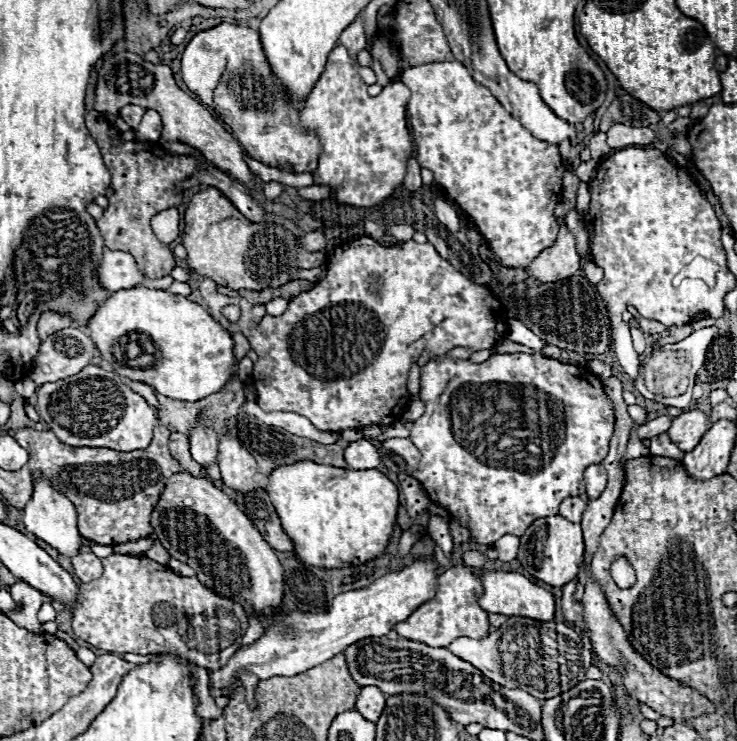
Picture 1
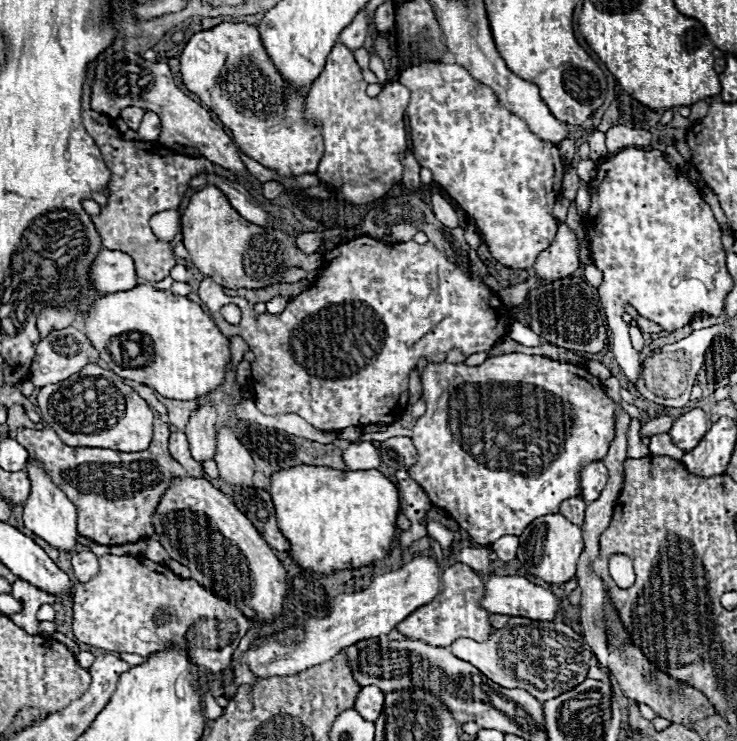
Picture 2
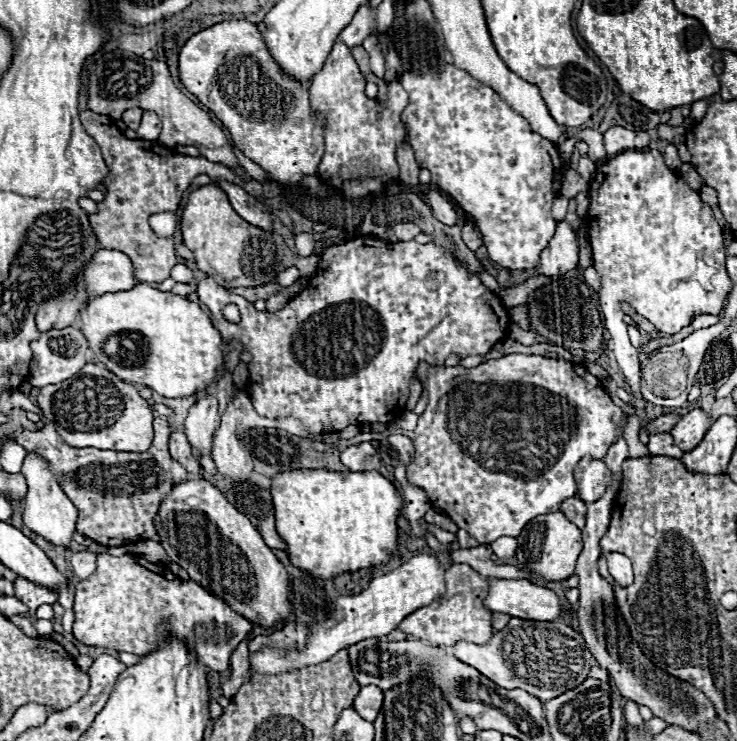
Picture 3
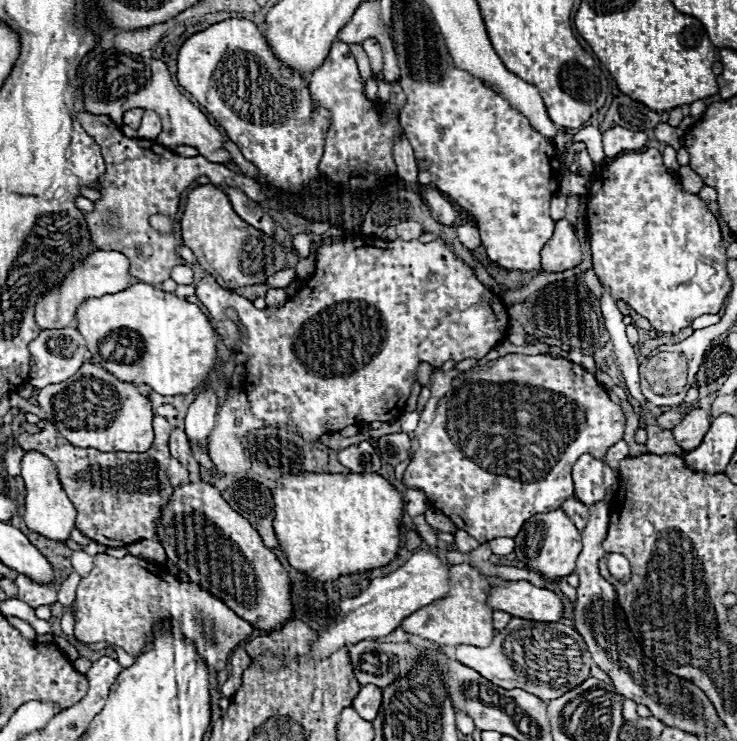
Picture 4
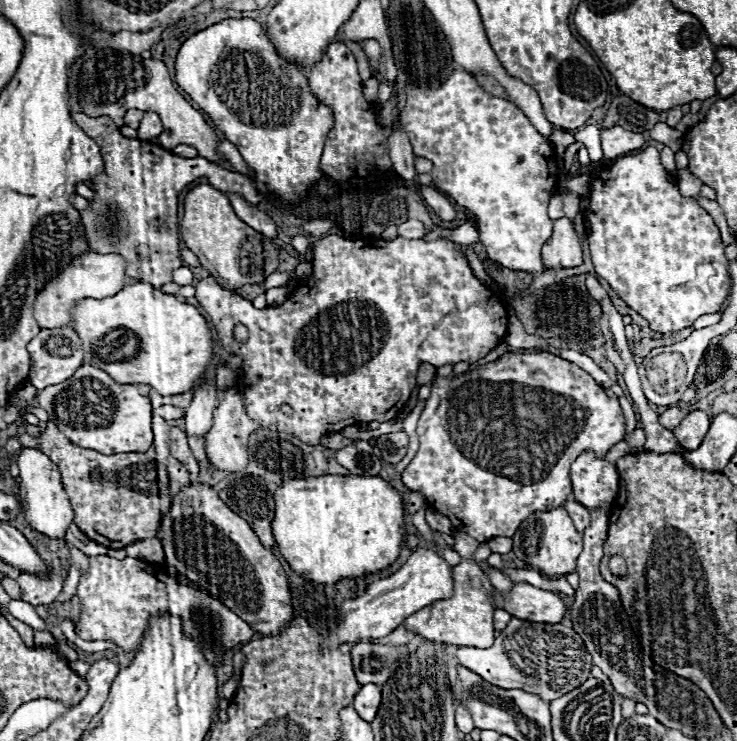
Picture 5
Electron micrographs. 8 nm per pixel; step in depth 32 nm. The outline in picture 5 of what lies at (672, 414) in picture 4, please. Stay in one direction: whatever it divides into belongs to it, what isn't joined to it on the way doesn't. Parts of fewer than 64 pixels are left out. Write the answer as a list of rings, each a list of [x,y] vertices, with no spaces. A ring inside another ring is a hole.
[[[672,406],[672,408],[668,408],[666,412],[660,414],[658,422],[660,422],[664,428],[674,430],[674,428],[680,424],[680,420],[684,420],[684,416],[686,416],[688,412],[690,412],[690,408],[678,408],[678,406]]]

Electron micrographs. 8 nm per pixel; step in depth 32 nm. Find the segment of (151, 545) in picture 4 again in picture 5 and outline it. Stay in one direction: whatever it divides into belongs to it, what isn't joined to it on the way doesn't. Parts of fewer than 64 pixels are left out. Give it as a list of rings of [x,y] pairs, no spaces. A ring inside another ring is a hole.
[[[158,538],[138,540],[134,544],[128,544],[126,552],[132,558],[140,558],[140,560],[148,560],[148,562],[164,562],[164,550],[162,550],[162,544]]]

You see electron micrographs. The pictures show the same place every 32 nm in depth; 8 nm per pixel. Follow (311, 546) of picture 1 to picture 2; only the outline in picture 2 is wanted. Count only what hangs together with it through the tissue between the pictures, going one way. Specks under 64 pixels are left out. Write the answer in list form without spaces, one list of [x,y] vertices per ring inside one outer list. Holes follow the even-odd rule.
[[[300,464],[300,466],[274,472],[270,476],[268,492],[276,508],[278,526],[292,544],[290,556],[302,568],[330,574],[334,570],[368,566],[370,562],[376,562],[388,556],[388,548],[394,540],[396,516],[400,510],[400,496],[398,496],[398,488],[394,486],[394,482],[390,482],[382,472],[378,470],[352,472],[352,470],[336,470],[336,468]]]

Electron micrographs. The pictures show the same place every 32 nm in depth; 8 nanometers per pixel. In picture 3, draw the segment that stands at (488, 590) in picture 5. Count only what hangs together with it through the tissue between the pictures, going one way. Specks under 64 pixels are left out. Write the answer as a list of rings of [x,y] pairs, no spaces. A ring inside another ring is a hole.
[[[452,564],[446,570],[446,592],[438,596],[432,604],[418,608],[408,618],[404,618],[398,624],[398,630],[402,630],[408,636],[420,638],[432,646],[452,646],[458,640],[470,640],[476,644],[486,644],[492,636],[492,622],[488,608],[484,608],[482,600],[488,594],[488,580],[480,576],[476,570],[472,570],[468,564]]]

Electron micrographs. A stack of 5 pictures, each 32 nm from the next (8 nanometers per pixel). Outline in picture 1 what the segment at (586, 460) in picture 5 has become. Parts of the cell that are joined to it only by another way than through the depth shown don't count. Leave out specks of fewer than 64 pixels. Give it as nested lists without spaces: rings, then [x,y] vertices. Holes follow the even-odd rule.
[[[592,464],[584,470],[584,482],[586,482],[586,494],[590,500],[594,500],[596,496],[600,496],[600,492],[604,492],[606,484],[608,484],[608,476],[602,464]]]

